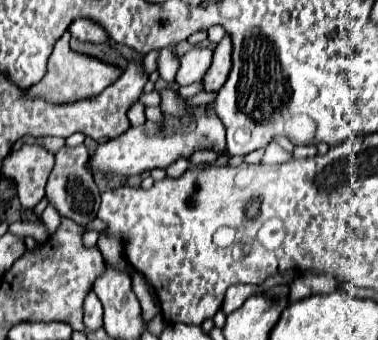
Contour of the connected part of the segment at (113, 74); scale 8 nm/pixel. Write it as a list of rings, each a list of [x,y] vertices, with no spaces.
[[[65,33],[57,41],[51,57],[53,57],[53,61],[49,63],[49,71],[45,73],[43,81],[29,89],[31,97],[47,97],[47,101],[53,101],[53,103],[73,103],[73,101],[79,101],[85,97],[99,95],[103,89],[107,89],[121,75],[121,69],[117,69],[113,65],[107,65],[107,63],[101,63],[93,57],[71,51],[69,49],[69,33]]]

